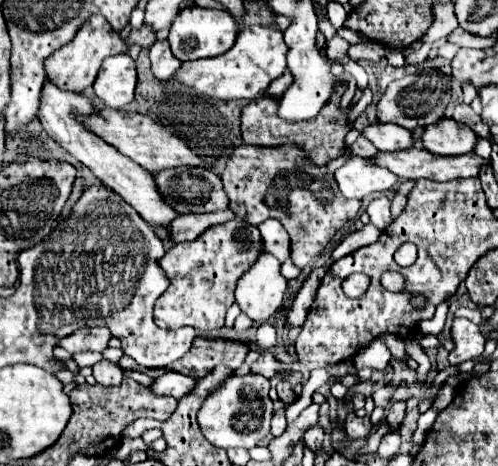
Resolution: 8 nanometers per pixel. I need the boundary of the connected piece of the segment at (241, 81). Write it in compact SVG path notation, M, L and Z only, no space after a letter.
M261 25L245 27L235 45L219 55L209 59L197 59L197 61L185 61L181 69L173 75L175 81L185 81L185 87L199 91L199 95L213 97L219 101L227 99L257 99L265 93L269 83L283 75L287 67L287 45L283 41L283 33L279 29L269 29Z

